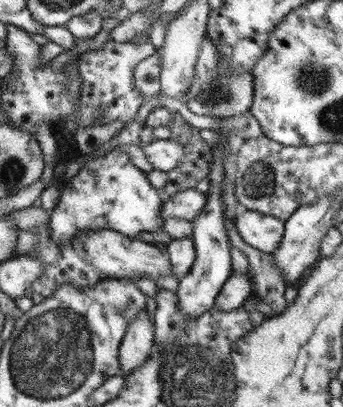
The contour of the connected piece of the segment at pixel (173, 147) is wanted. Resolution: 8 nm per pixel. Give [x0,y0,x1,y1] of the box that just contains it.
[142,137,186,172]

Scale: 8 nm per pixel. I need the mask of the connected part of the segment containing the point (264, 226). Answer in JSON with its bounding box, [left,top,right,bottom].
[234,210,284,254]

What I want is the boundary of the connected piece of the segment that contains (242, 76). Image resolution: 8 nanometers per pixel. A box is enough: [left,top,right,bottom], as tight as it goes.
[185,36,252,118]

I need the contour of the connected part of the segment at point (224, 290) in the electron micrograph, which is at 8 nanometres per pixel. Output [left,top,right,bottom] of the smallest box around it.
[214,271,252,312]

